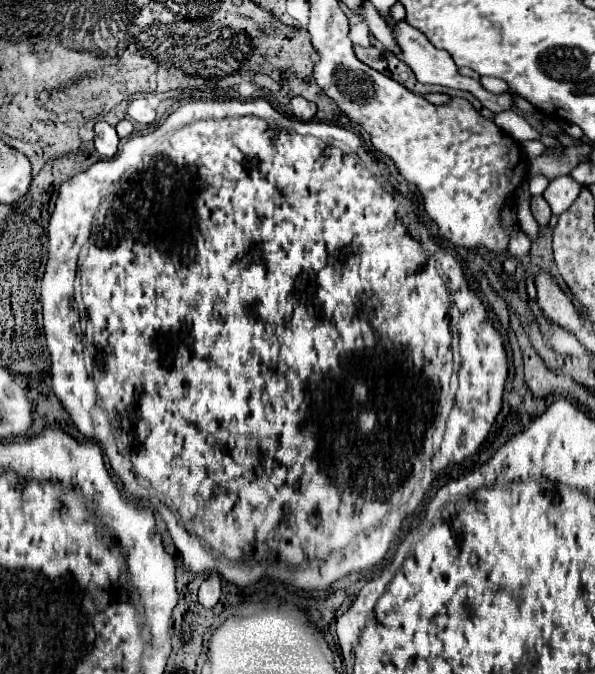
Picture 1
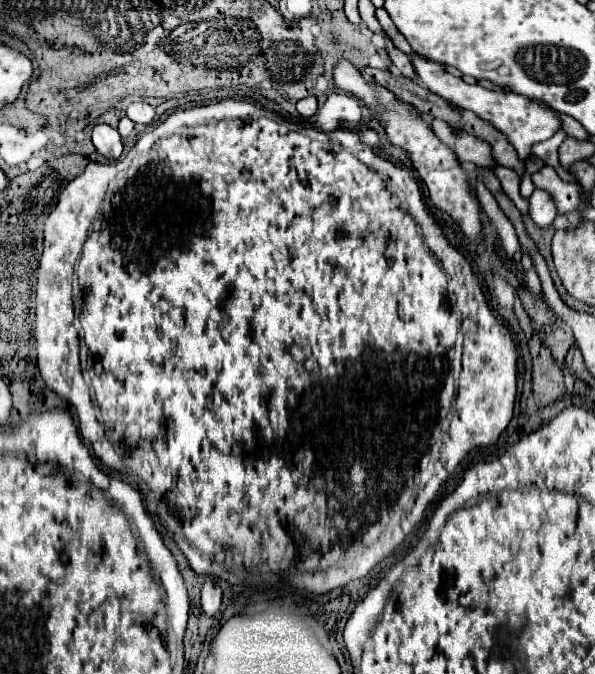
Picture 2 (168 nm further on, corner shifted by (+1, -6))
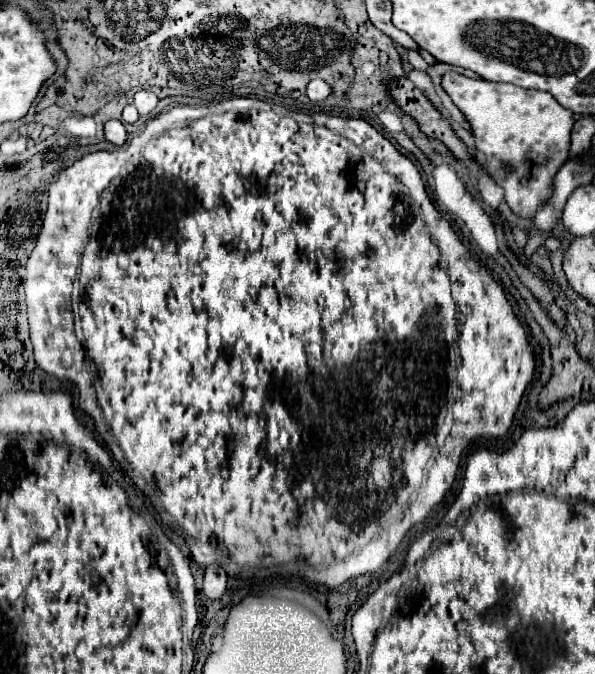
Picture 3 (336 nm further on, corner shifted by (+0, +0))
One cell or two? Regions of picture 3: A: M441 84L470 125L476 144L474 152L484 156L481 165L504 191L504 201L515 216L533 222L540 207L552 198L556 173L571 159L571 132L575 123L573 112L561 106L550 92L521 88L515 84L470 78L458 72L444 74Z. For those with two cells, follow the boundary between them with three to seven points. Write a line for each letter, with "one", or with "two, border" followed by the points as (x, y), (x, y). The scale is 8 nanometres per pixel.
A: one

